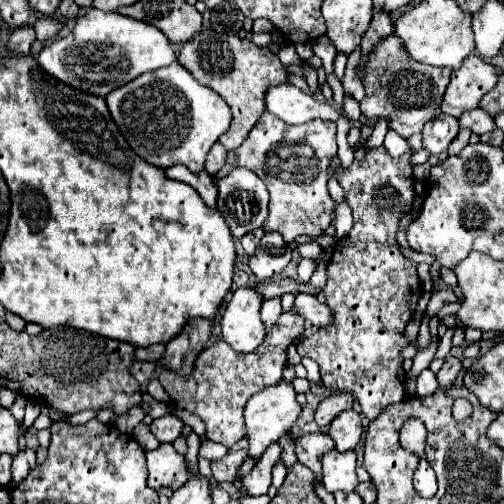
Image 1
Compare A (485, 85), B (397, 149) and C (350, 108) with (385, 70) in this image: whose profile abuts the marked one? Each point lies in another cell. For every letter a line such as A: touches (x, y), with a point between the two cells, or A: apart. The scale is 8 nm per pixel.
A: touches (445, 91)
B: touches (398, 133)
C: touches (360, 109)

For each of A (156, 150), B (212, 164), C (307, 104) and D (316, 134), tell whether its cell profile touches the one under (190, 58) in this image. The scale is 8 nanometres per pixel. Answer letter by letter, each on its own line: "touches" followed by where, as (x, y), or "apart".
A: touches (211, 89)
B: touches (222, 145)
C: touches (267, 88)
D: touches (248, 133)

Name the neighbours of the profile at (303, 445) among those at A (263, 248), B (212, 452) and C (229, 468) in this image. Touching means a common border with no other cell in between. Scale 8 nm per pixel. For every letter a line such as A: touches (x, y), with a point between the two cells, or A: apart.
A: apart
B: apart
C: apart

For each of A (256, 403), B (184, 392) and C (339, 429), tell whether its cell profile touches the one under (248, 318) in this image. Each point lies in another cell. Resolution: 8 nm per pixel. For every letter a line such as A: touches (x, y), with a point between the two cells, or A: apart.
A: apart
B: touches (243, 352)
C: apart

